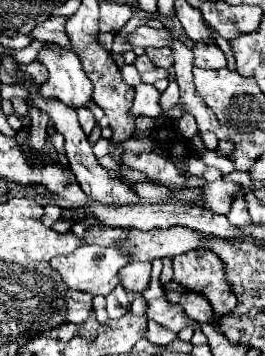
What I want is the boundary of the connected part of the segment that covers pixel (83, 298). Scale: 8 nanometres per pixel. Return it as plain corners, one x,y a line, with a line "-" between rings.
69,289
67,291
67,315
65,319
71,323
83,323
87,321
87,317
91,315
93,309
93,295
85,293
85,291
75,291

